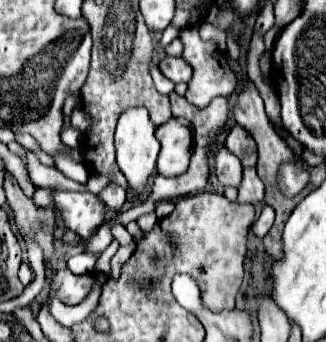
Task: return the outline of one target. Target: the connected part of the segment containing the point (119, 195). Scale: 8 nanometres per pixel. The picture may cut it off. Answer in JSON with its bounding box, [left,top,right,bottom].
[99,185,127,211]

